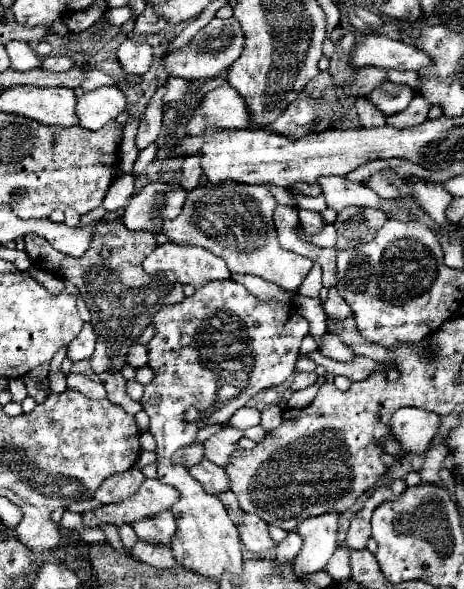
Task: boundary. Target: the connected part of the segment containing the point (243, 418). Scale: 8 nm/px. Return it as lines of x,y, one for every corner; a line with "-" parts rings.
243,407
243,409
239,409
239,411
231,417
231,425
237,427
237,429
249,429
249,427
259,425
259,417
261,417
261,413
259,413
257,409

